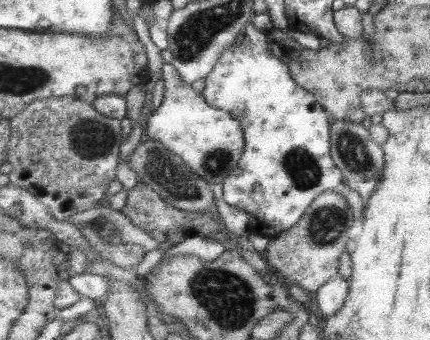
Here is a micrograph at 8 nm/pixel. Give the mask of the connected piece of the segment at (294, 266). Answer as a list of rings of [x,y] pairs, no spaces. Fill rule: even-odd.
[[[332,191],[320,194],[295,228],[269,238],[266,247],[268,267],[283,281],[298,284],[307,292],[317,293],[324,284],[340,274],[340,261],[344,251],[348,250],[352,224],[354,214],[348,208],[343,194]]]

